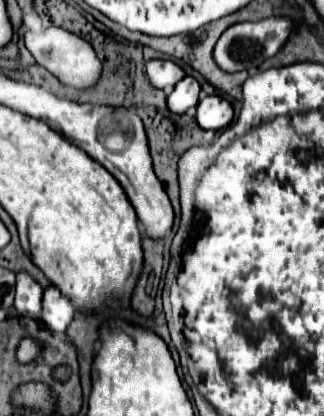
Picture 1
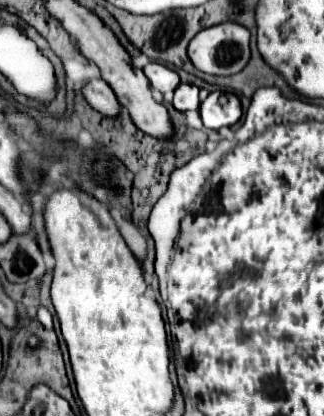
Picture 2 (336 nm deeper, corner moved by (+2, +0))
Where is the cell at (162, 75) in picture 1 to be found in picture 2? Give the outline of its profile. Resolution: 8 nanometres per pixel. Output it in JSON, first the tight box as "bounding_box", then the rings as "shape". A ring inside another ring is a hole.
{"bounding_box":[143,61,179,95],"shape":[[[153,61],[153,63],[145,65],[143,71],[145,71],[147,79],[151,81],[151,87],[157,89],[163,95],[165,93],[173,93],[175,87],[179,85],[179,75],[173,69],[169,69],[167,65],[163,65],[163,63],[155,63]]]}

